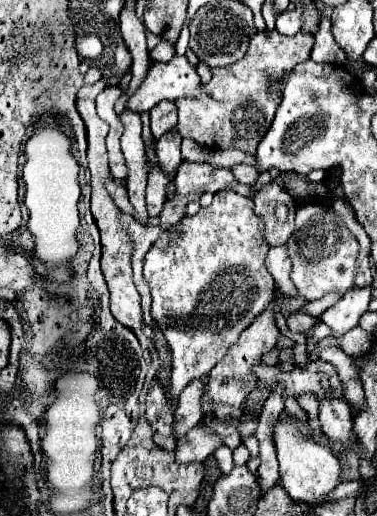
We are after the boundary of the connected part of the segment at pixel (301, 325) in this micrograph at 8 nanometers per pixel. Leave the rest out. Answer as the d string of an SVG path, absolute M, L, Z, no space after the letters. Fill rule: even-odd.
M296 312L296 314L288 316L288 320L286 320L286 326L292 334L302 334L302 332L310 330L314 324L316 324L316 320L308 314L302 314L302 312Z

